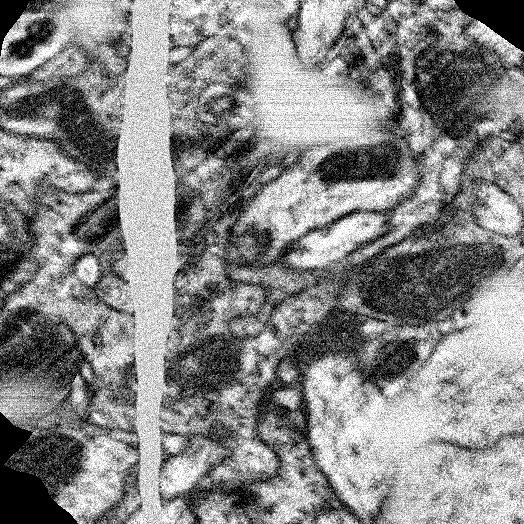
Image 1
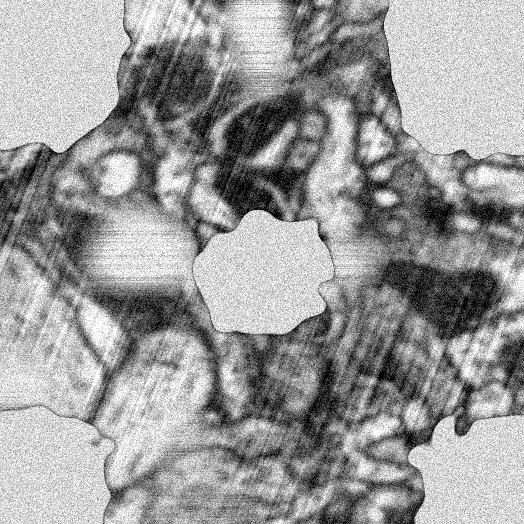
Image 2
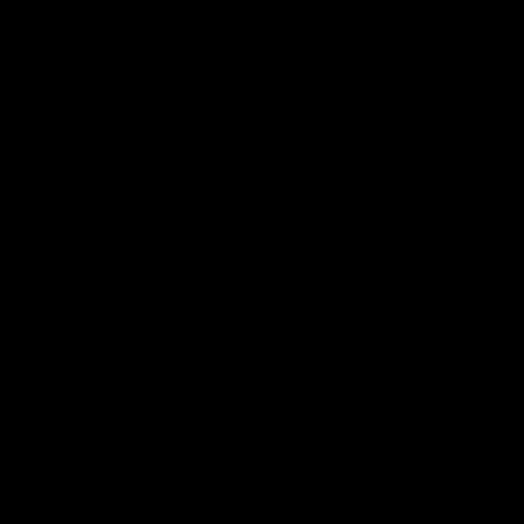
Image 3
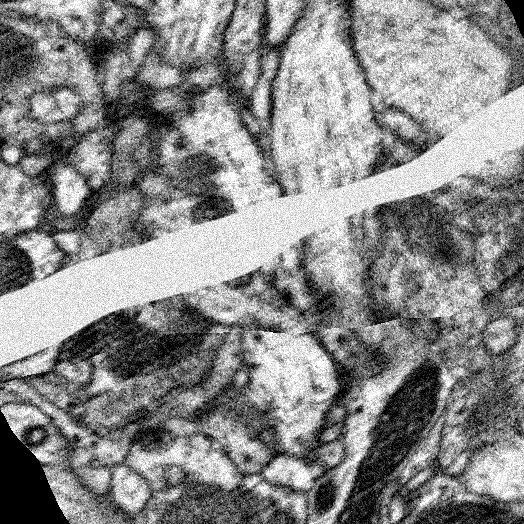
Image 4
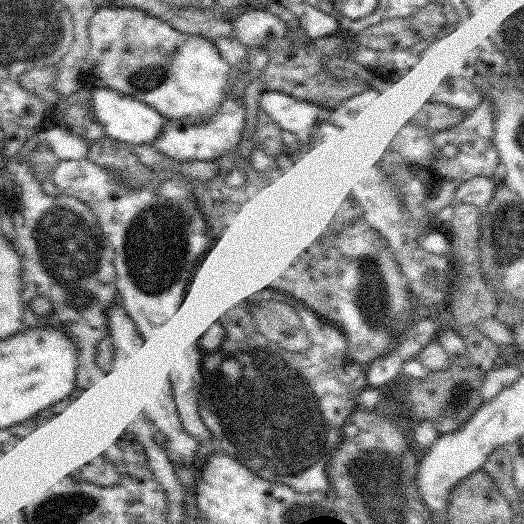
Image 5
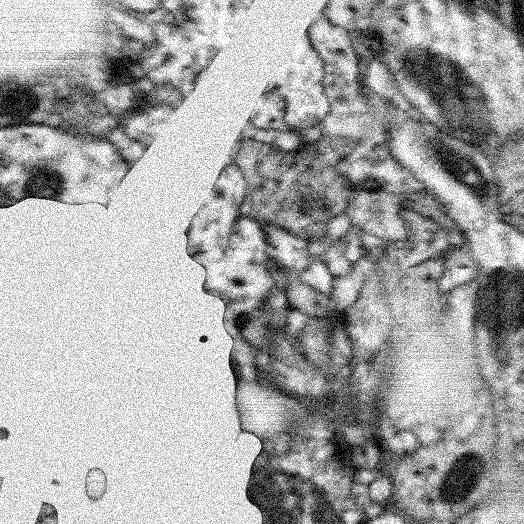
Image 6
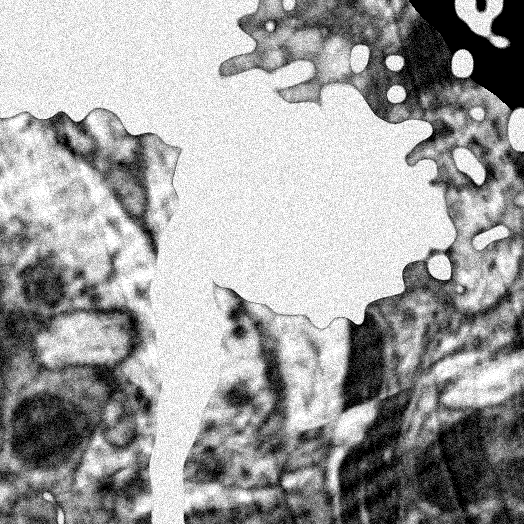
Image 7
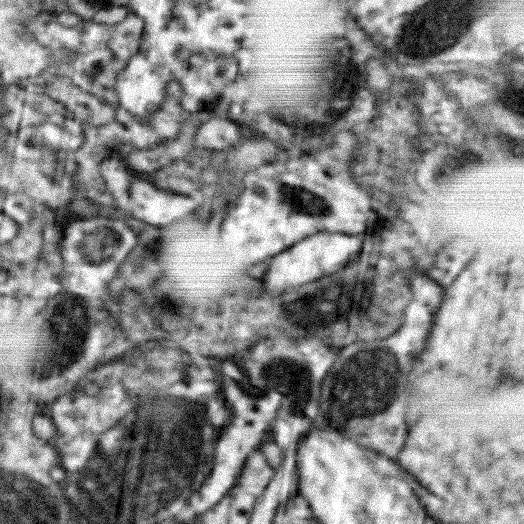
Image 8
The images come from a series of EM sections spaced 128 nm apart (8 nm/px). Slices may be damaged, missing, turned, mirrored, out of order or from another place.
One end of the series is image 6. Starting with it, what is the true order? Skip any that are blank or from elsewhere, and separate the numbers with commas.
6, 5, 8, 1, 2, 4, 7

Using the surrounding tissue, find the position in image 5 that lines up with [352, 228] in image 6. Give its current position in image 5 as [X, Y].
[407, 141]

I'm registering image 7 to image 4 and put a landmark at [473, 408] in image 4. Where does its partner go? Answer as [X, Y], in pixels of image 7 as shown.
[419, 348]

